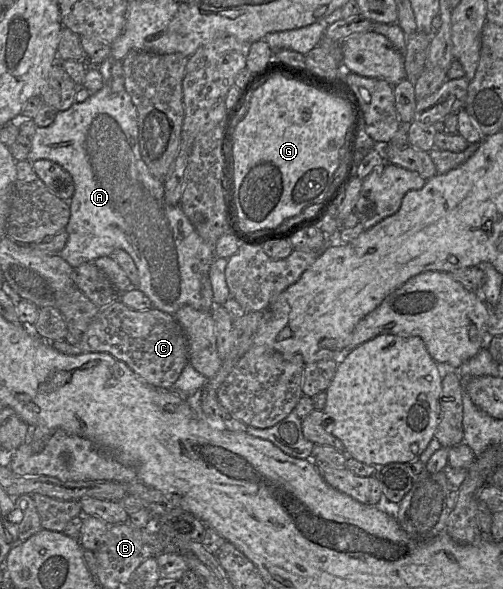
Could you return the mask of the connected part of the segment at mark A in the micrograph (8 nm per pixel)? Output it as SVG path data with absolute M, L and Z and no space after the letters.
M108 58L99 67L102 77L106 82L99 91L90 93L89 97L83 102L75 101L68 109L58 111L54 121L50 125L45 127L37 126L34 134L31 136L31 150L28 154L27 160L31 163L37 159L52 160L67 170L74 181L75 190L69 200L70 218L65 227L65 230L68 233L68 239L66 245L58 254L69 265L76 268L83 263L94 262L99 257L109 256L113 251L118 249L127 252L133 259L138 270L139 285L137 288L150 299L154 309L158 309L170 315L174 315L184 305L189 305L197 310L201 310L201 288L205 275L209 275L210 278L213 291L213 303L223 305L225 301L230 298L230 292L225 278L225 268L227 266L228 258L216 257L215 251L211 249L196 232L192 223L189 221L179 205L170 206L165 203L164 181L157 179L149 172L146 164L140 156L138 146L138 116L136 107L127 91L123 90L119 93L113 93L110 88L111 65L112 60Z

